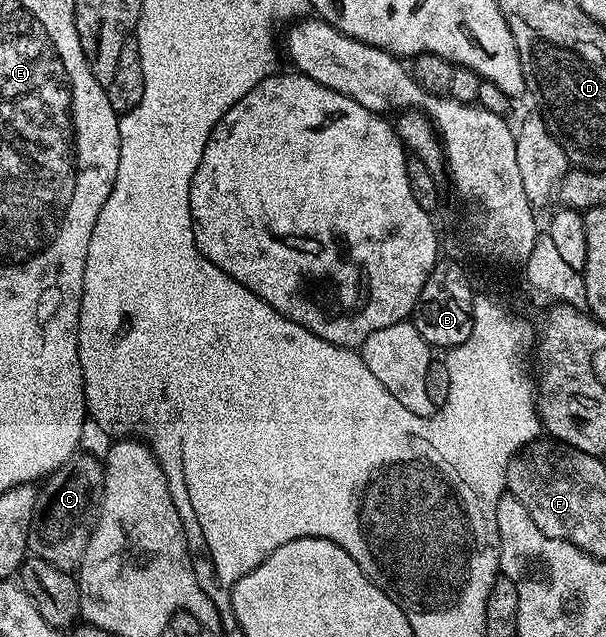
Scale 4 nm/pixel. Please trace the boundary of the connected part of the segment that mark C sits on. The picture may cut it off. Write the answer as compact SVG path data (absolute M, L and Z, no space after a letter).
M79 451L67 459L57 471L45 478L44 484L46 486L41 486L38 494L38 502L34 508L28 539L26 540L26 548L33 556L44 559L48 563L67 571L77 570L78 566L82 564L88 547L88 539L92 535L94 525L98 522L98 509L102 506L103 468L103 462L99 458L97 461L92 454Z

